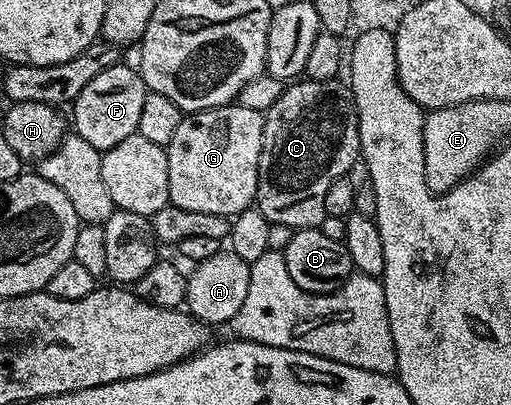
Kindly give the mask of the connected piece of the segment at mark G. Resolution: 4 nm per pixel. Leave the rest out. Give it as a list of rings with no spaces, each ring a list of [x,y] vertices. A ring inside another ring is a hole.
[[[236,104],[186,113],[179,128],[175,128],[175,136],[171,136],[165,151],[170,203],[187,212],[207,212],[222,216],[236,216],[241,211],[250,209],[257,197],[264,123],[264,114],[255,112],[255,108],[243,108]]]

